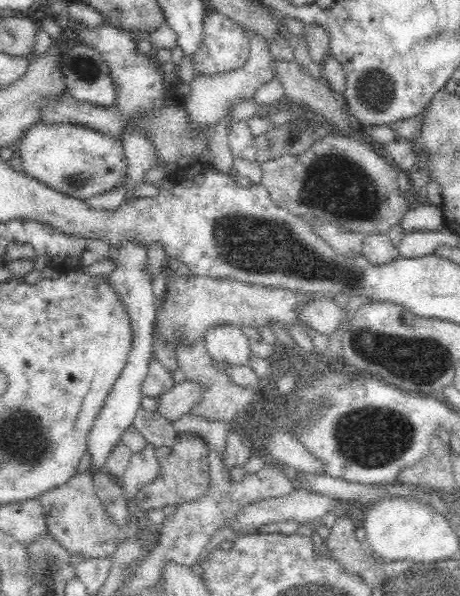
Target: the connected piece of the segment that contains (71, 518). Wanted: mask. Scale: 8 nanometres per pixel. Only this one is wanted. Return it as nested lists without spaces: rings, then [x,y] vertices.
[[[86,472],[76,473],[65,485],[44,493],[36,499],[41,504],[48,532],[72,557],[104,560],[113,557],[116,547],[122,545],[126,539],[136,539],[140,543],[140,556],[148,558],[154,550],[152,541],[156,541],[161,533],[161,527],[154,526],[149,521],[148,513],[142,509],[135,497],[127,501],[128,523],[124,527],[119,527],[109,515],[109,510],[100,502],[92,476],[88,476]]]

